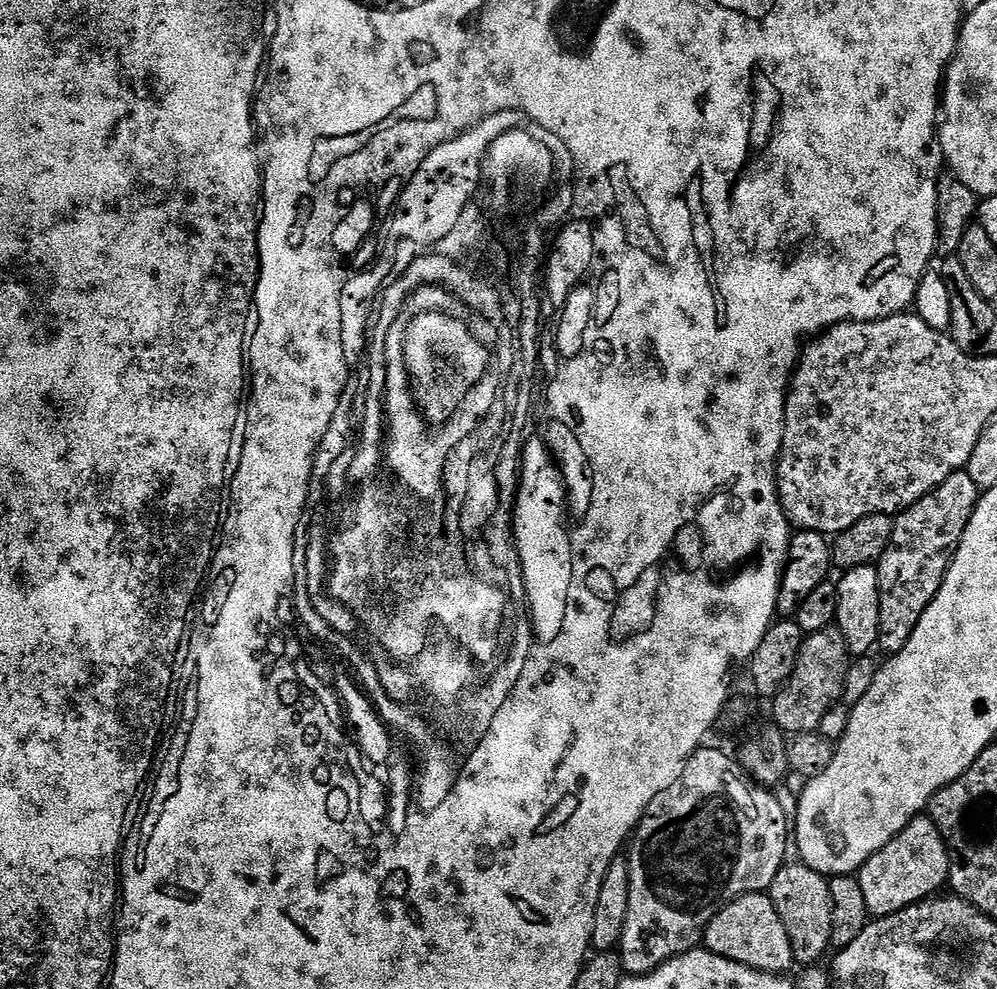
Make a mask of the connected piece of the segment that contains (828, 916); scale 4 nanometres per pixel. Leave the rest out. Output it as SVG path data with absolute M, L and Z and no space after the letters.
M802 862L792 863L785 863L778 874L774 874L774 882L768 887L766 895L774 902L774 910L778 910L782 926L786 926L795 963L800 966L816 966L832 948L834 898L830 898L829 877L815 872Z

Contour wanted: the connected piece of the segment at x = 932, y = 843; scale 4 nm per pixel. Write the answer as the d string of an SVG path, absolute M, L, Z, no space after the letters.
M931 815L915 816L882 850L861 866L858 879L866 897L869 917L889 916L927 900L948 884L952 856Z

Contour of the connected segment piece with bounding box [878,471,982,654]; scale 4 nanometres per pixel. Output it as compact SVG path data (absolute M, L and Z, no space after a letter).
M967 471L955 472L929 495L904 509L893 519L890 546L886 548L882 558L878 561L880 574L879 651L884 651L884 654L898 653L902 650L902 646L906 646L910 634L914 634L914 626L918 626L926 606L930 606L930 602L941 588L952 556L961 542L966 526L969 525L969 519L973 516L981 494L981 489L968 477Z

